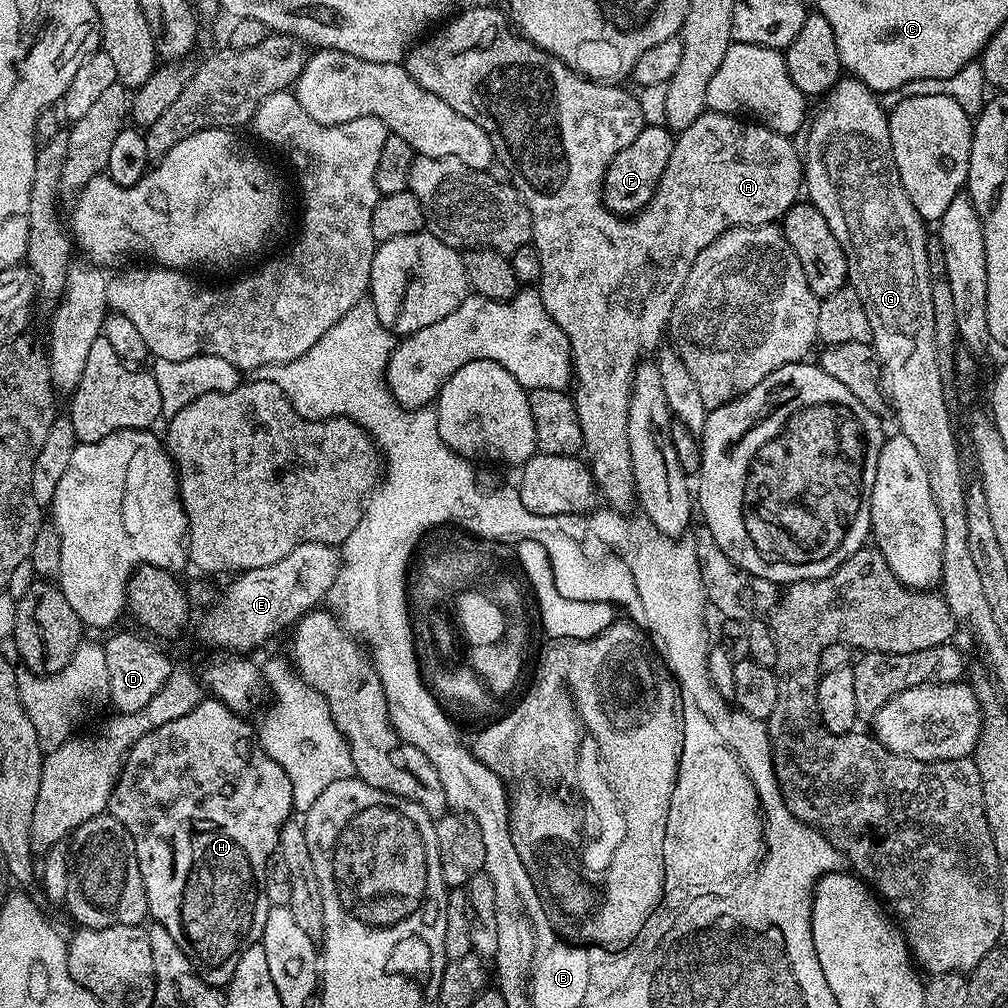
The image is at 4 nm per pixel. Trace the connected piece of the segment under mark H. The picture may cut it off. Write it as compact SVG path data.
M204 698L190 714L182 714L182 718L174 718L174 722L166 722L166 726L158 726L158 730L150 730L150 734L142 734L138 742L124 758L124 766L116 780L114 790L110 794L107 815L118 818L122 826L130 834L134 842L134 850L138 858L138 870L142 870L142 886L146 886L146 902L148 915L157 924L161 924L178 944L178 950L191 962L193 970L202 978L202 982L211 984L213 988L223 989L234 974L234 966L238 966L238 958L242 958L242 950L261 943L264 939L266 914L270 907L266 898L266 862L277 855L280 847L280 831L285 822L293 815L292 791L290 778L286 778L286 770L274 762L260 748L260 741L249 721L238 713L230 711L224 703L215 698Z

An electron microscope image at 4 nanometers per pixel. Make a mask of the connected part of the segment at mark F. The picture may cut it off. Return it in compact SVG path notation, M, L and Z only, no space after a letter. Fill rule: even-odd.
M650 125L641 129L633 135L630 146L622 146L622 150L610 158L610 166L606 166L604 204L618 217L633 217L648 205L666 170L666 162L672 157L674 136L667 127Z

